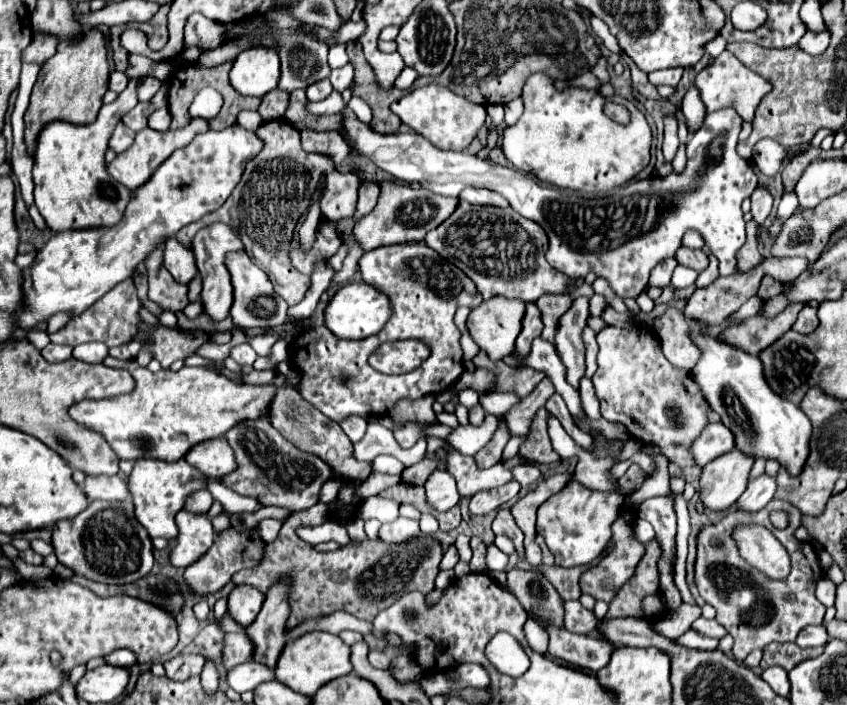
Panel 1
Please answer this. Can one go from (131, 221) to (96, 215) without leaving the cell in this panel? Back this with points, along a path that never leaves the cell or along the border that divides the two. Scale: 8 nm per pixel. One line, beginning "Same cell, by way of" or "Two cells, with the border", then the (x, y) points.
Two cells, with the border (53, 233), (108, 227), (118, 224), (130, 201), (131, 191)

